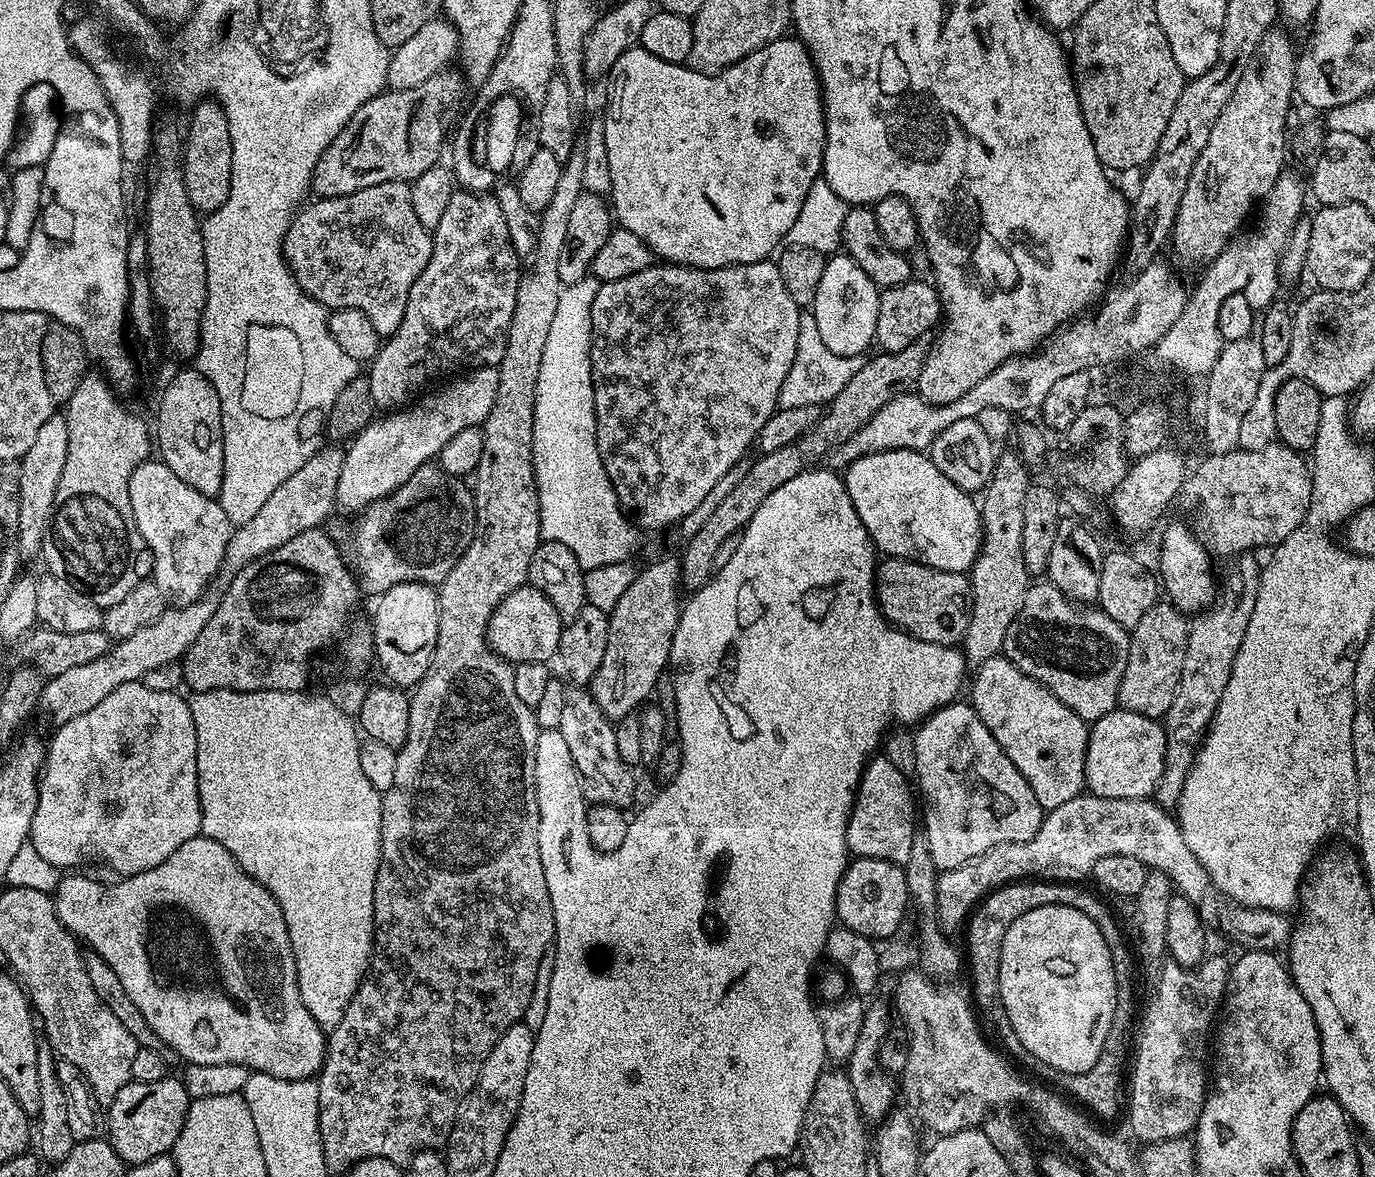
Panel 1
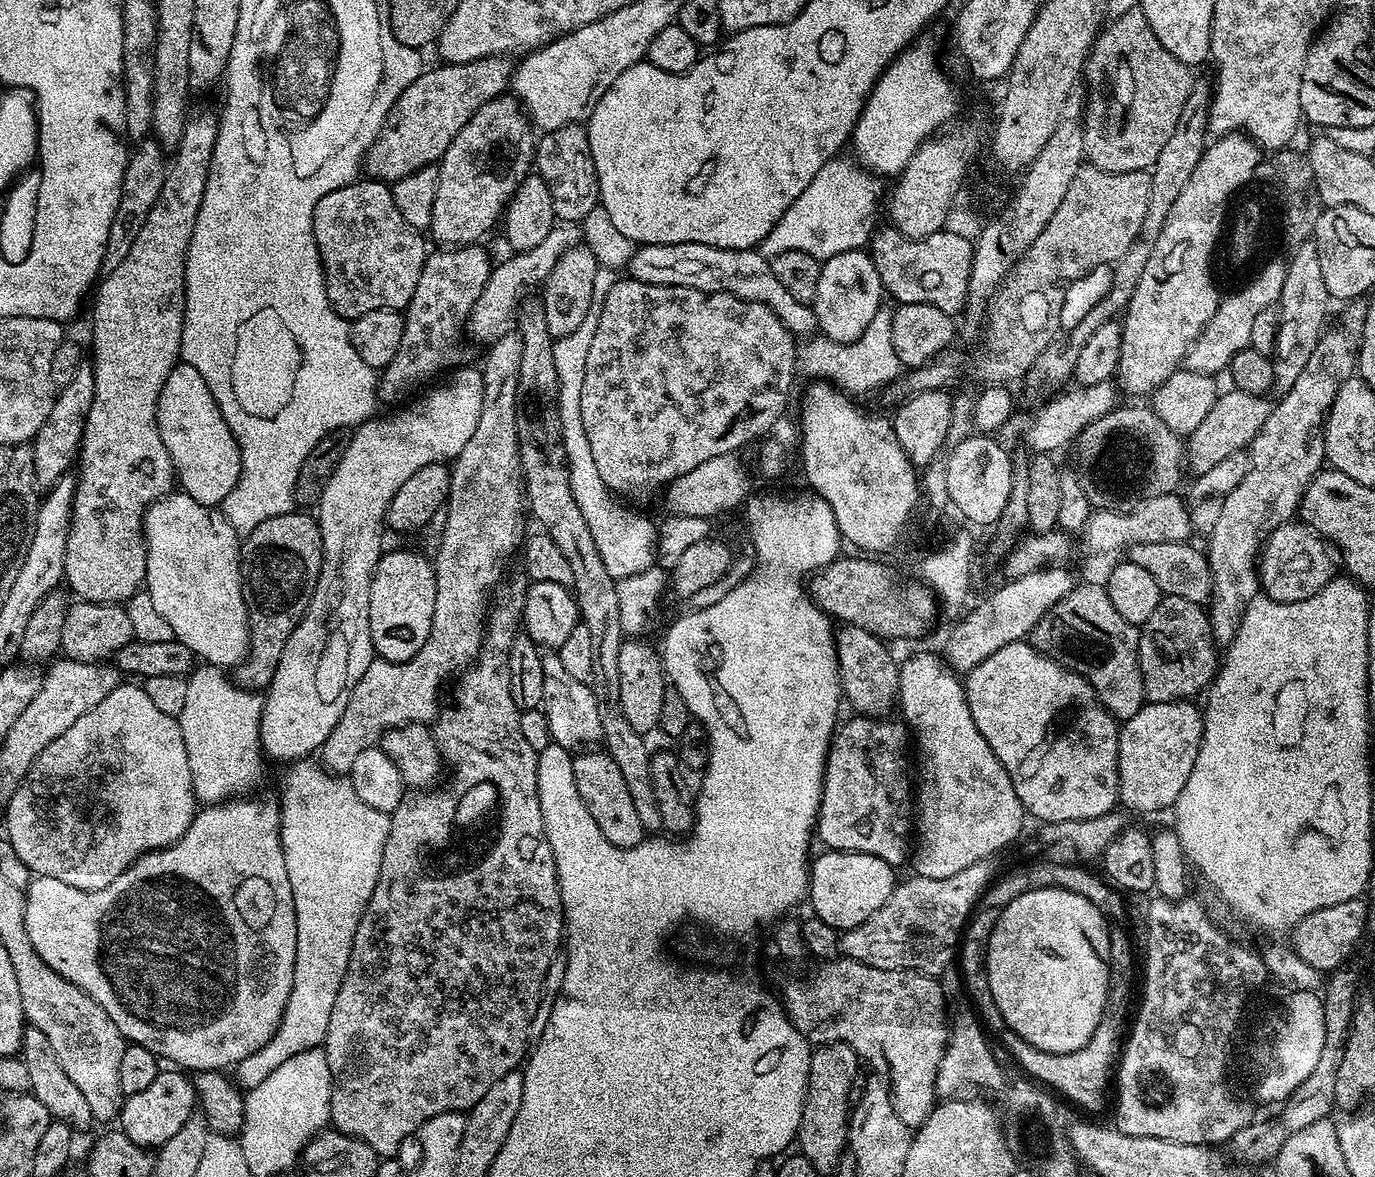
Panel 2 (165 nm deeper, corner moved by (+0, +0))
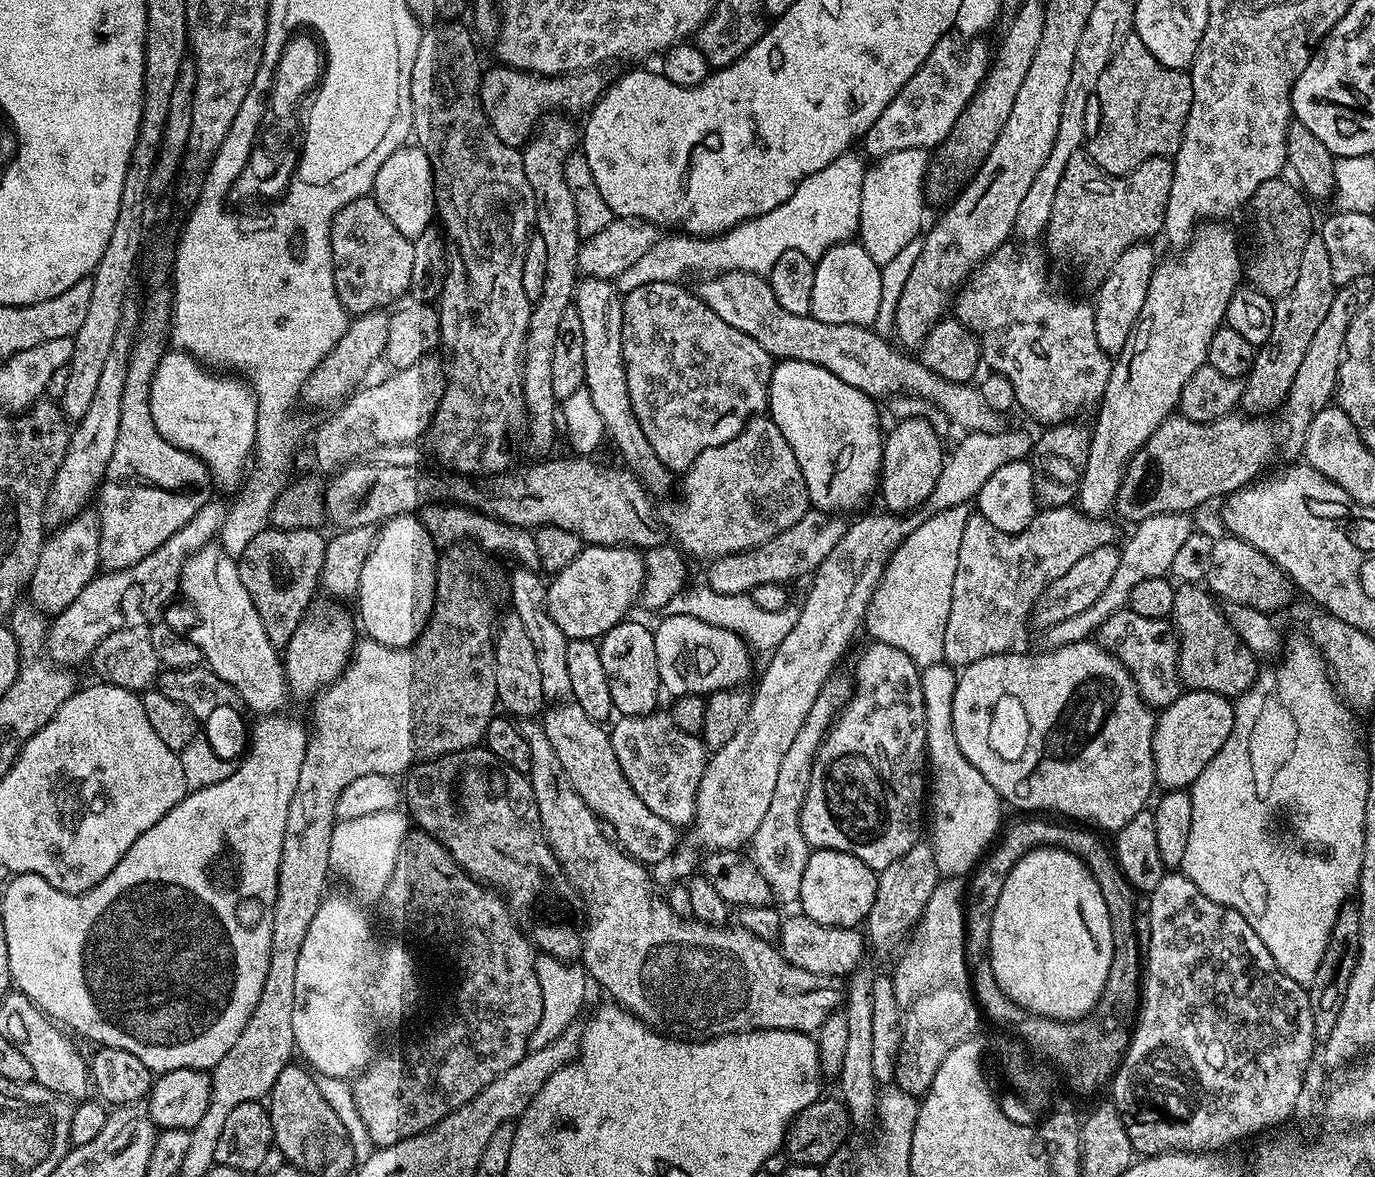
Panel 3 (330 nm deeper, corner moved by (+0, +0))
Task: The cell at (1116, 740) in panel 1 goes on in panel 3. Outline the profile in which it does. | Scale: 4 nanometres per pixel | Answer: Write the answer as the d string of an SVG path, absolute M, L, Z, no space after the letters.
M1206 690L1181 691L1180 697L1156 716L1152 753L1154 754L1157 785L1164 790L1191 789L1198 774L1202 774L1202 770L1206 770L1206 766L1210 766L1210 758L1214 758L1214 754L1218 754L1218 750L1222 750L1222 746L1226 746L1226 738L1230 738L1230 730L1234 730L1234 704L1229 697Z

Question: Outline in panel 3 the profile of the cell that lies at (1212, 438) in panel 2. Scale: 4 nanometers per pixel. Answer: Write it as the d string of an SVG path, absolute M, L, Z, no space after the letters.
M1314 234L1306 242L1306 246L1302 246L1302 266L1298 266L1298 282L1294 282L1288 293L1275 301L1274 330L1270 330L1270 338L1266 343L1257 347L1254 366L1244 380L1240 404L1245 413L1270 414L1268 412L1283 405L1294 382L1294 374L1298 374L1298 366L1302 366L1302 357L1306 355L1306 349L1322 318L1326 318L1330 302L1334 302L1337 287L1334 273L1330 270L1330 254L1326 250L1326 242L1322 242L1319 234Z

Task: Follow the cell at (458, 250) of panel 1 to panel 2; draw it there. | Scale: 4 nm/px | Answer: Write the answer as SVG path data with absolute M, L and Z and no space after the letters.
M444 246L424 261L418 286L414 286L414 298L410 298L403 313L402 346L398 346L398 354L390 358L378 376L378 396L383 403L385 400L388 404L399 405L439 368L455 370L465 363L468 348L460 344L460 335L465 334L468 316L494 267L493 261L488 261L487 250L480 247L484 246Z

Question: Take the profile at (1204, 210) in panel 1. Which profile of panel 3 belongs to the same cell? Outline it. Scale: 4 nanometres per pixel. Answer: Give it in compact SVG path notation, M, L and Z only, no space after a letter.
M1204 222L1199 225L1192 234L1191 242L1183 249L1181 256L1184 257L1180 264L1157 263L1150 278L1150 288L1146 290L1146 302L1142 302L1142 314L1126 346L1113 359L1110 378L1098 405L1100 413L1096 416L1096 424L1091 425L1090 454L1086 458L1086 470L1080 483L1078 508L1086 516L1104 518L1113 511L1128 459L1143 446L1150 434L1154 434L1154 430L1158 430L1160 423L1177 411L1182 386L1186 386L1193 374L1208 363L1210 338L1214 338L1224 324L1226 306L1234 290L1242 284L1242 256L1240 260L1236 253L1236 240L1216 224L1219 223Z

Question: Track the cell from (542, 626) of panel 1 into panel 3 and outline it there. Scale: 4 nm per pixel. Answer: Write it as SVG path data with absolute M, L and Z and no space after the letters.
M589 544L572 562L555 573L548 584L548 613L569 640L595 640L629 615L639 601L642 556L631 546Z

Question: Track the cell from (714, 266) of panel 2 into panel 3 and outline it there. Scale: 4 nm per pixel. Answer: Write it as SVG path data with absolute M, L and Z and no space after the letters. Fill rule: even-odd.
M721 272L707 277L705 284L695 285L694 291L722 322L730 322L734 330L750 334L762 350L766 350L777 361L797 360L814 362L822 370L830 370L834 378L842 378L850 386L862 390L868 396L895 397L897 394L915 396L929 405L941 408L958 427L968 432L1001 431L1001 413L990 410L982 402L979 387L971 383L950 382L934 370L920 363L915 355L891 348L889 341L880 336L871 327L863 324L827 324L815 316L790 314L774 298L767 279L753 272ZM900 351L900 352L899 352ZM908 355L908 356L907 356ZM932 403L932 404L931 404Z

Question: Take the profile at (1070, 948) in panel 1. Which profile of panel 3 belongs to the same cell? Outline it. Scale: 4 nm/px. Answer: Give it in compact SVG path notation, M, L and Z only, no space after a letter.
M1039 848L1027 852L1010 870L1010 878L1006 878L1006 886L1002 886L1002 894L998 898L998 906L994 906L994 918L990 926L990 962L994 970L994 978L998 986L1013 1002L1022 1006L1034 1015L1061 1021L1083 1021L1095 1009L1100 995L1104 992L1106 978L1110 974L1112 961L1112 927L1110 914L1106 910L1106 902L1102 898L1102 890L1098 890L1098 882L1094 882L1094 874L1074 854L1061 848Z

